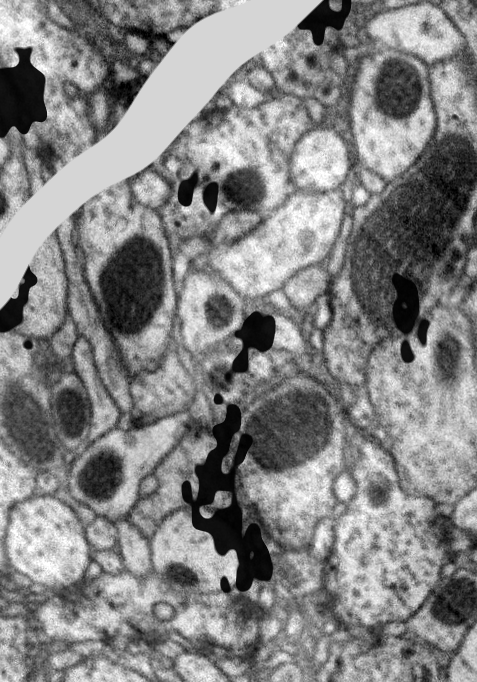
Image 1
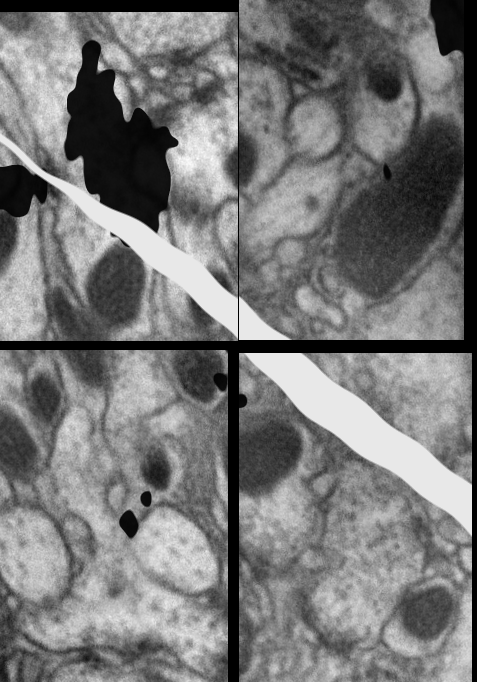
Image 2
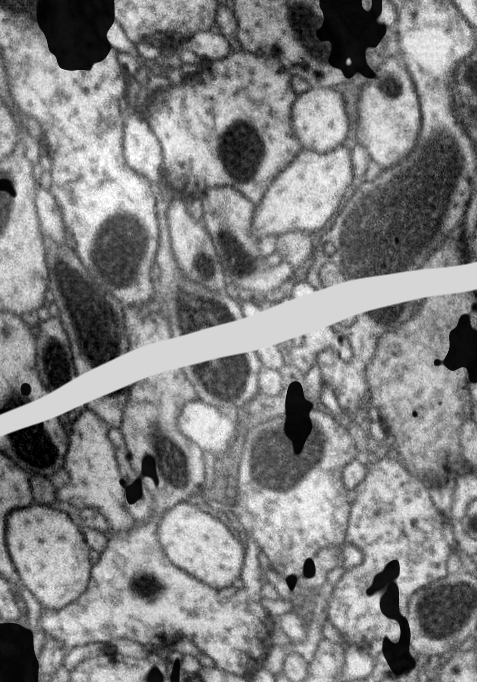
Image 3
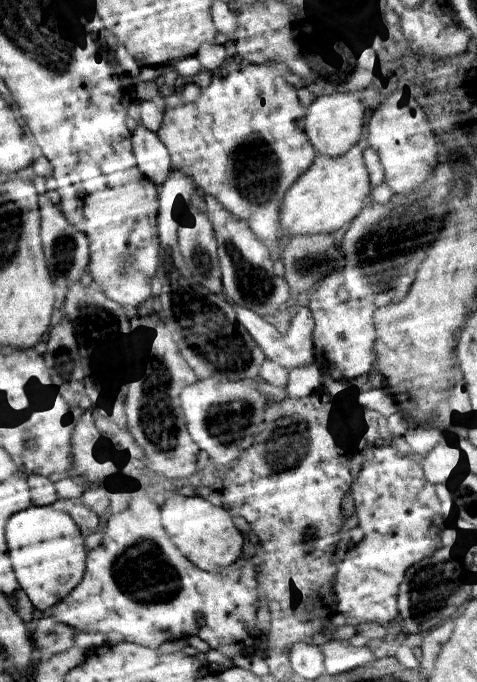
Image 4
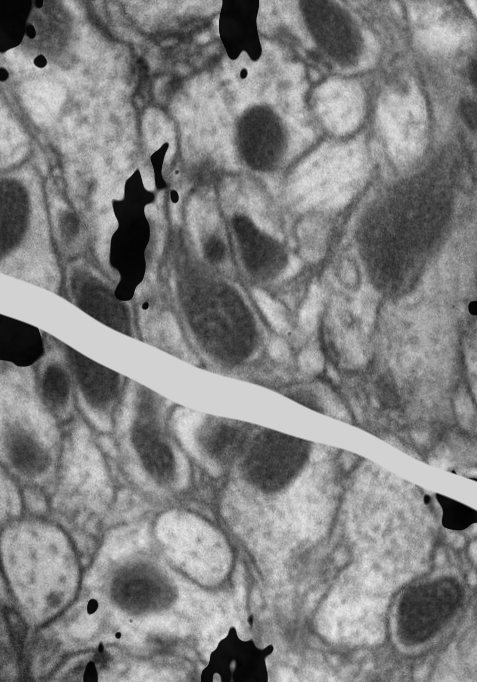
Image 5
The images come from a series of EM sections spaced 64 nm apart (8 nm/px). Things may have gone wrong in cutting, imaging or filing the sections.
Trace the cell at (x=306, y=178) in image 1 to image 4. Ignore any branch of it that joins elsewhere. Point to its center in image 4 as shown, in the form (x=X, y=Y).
(x=334, y=125)

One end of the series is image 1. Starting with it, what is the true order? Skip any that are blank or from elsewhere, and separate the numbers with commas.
1, 2, 3, 5, 4

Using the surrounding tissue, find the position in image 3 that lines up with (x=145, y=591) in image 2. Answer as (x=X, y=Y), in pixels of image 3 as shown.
(x=164, y=584)

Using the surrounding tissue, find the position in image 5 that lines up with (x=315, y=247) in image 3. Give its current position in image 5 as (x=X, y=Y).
(x=330, y=238)

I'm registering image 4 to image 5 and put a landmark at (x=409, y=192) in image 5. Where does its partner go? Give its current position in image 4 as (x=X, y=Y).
(x=404, y=205)

